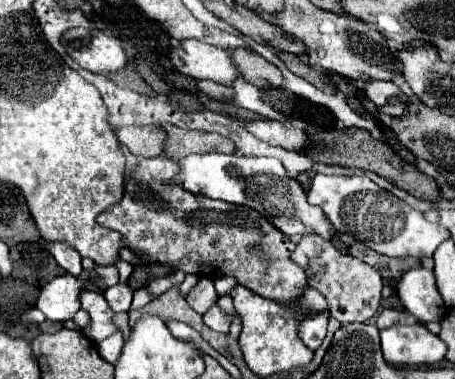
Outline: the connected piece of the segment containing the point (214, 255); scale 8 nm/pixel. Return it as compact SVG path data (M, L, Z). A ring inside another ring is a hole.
M142 158L126 184L122 202L100 214L98 224L120 232L130 250L146 254L152 262L178 266L198 276L234 276L252 292L266 292L266 298L296 300L306 286L304 270L290 258L296 244L252 208L192 196L176 184L164 184L164 178L176 172L178 166L172 160Z

